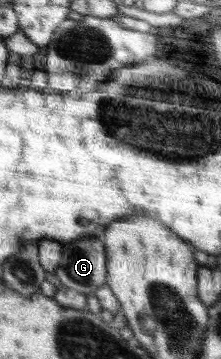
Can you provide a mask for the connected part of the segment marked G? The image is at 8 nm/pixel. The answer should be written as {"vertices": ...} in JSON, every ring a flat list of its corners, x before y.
{"vertices":[[82,237,62,243,63,252,54,274,63,286,85,294,95,294,106,283,107,256,98,237]]}

